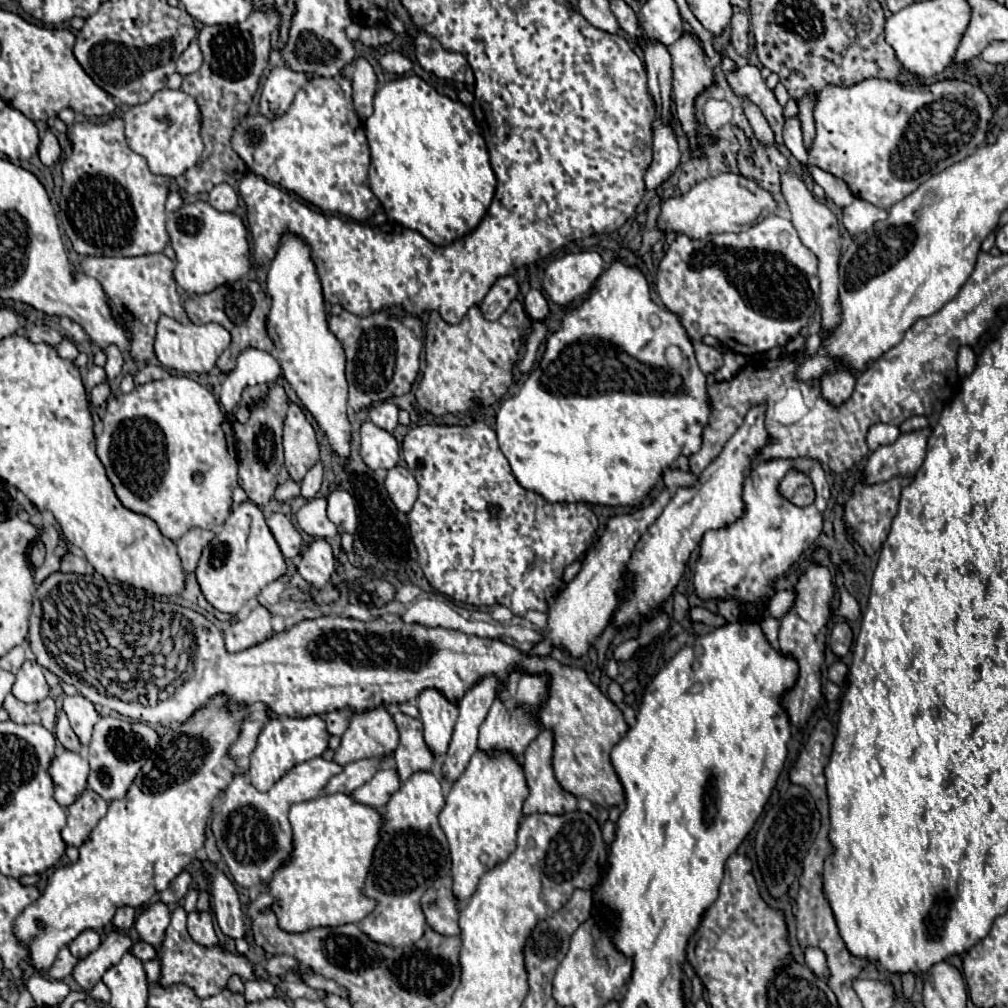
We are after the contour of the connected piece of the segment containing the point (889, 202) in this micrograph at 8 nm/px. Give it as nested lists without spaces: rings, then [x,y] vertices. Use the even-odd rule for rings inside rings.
[[[863,79],[851,87],[829,83],[817,93],[815,99],[813,117],[817,133],[811,149],[807,149],[807,159],[809,165],[843,179],[855,197],[865,199],[875,207],[889,209],[903,197],[913,193],[929,177],[973,155],[975,149],[979,149],[985,141],[985,131],[991,115],[993,109],[987,95],[979,87],[955,79],[929,85],[905,85],[885,79]]]

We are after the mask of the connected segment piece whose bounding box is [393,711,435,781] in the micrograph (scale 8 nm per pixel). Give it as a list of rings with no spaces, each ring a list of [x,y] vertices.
[[[397,711],[393,715],[393,721],[401,735],[399,749],[393,755],[395,769],[401,777],[401,781],[407,781],[409,775],[415,771],[429,771],[435,757],[423,741],[423,727],[421,727],[419,719],[407,717],[401,711]]]

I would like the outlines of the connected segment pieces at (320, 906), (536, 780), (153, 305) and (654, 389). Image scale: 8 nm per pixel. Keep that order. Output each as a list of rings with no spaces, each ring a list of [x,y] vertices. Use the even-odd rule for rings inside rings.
[[[335,793],[291,805],[289,821],[293,827],[293,849],[287,861],[273,873],[273,879],[267,883],[269,893],[275,897],[271,911],[277,915],[279,927],[287,933],[305,933],[315,927],[339,927],[365,919],[375,909],[375,901],[367,899],[361,889],[371,867],[375,843],[379,841],[381,815],[373,807],[355,803],[349,795]]]
[[[543,729],[537,739],[527,747],[523,755],[523,771],[525,771],[525,781],[529,787],[529,795],[523,803],[523,815],[533,815],[533,813],[549,813],[549,815],[563,815],[577,811],[577,797],[571,795],[569,791],[561,789],[551,767],[551,751],[553,751],[553,735],[551,731]]]
[[[163,253],[143,257],[85,257],[79,267],[85,275],[95,277],[103,285],[115,319],[119,319],[125,329],[131,331],[131,355],[137,363],[155,359],[153,337],[155,323],[161,315],[169,315],[181,323],[189,321],[177,293],[173,267],[175,263]]]
[[[613,259],[609,269],[605,269],[599,275],[599,279],[595,281],[591,295],[579,307],[571,309],[561,319],[561,327],[547,337],[547,347],[545,347],[541,365],[537,365],[529,373],[521,391],[501,405],[501,409],[497,413],[495,433],[499,439],[501,451],[507,457],[511,471],[513,471],[515,479],[519,481],[519,485],[543,495],[549,503],[585,501],[591,505],[607,505],[607,507],[639,507],[641,501],[645,501],[651,495],[651,491],[655,489],[657,481],[661,479],[661,473],[671,469],[673,463],[681,455],[689,457],[701,449],[703,429],[709,425],[709,415],[711,415],[711,407],[707,407],[707,377],[697,365],[697,359],[695,359],[695,353],[691,347],[691,339],[681,323],[681,317],[677,313],[669,311],[667,307],[657,305],[651,299],[651,289],[647,285],[647,279],[637,265],[627,265],[623,261]],[[673,345],[683,351],[683,363],[679,369],[671,367],[665,357],[665,349],[673,347]]]

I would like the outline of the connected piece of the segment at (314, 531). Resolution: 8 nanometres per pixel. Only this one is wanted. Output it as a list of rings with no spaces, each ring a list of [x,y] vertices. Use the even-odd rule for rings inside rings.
[[[315,497],[311,501],[307,501],[299,511],[297,511],[297,521],[299,527],[313,535],[313,537],[335,537],[337,535],[337,527],[335,523],[331,523],[327,519],[327,511],[325,511],[325,499],[323,497]]]

